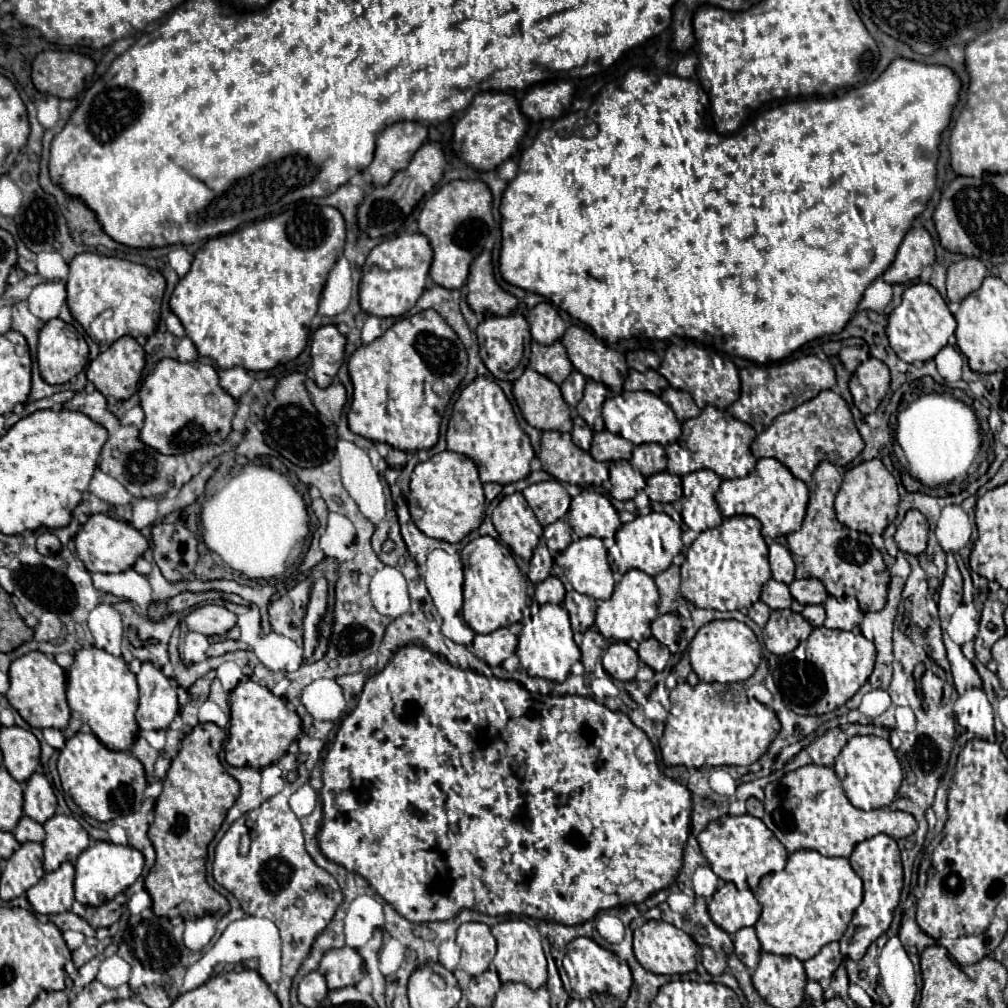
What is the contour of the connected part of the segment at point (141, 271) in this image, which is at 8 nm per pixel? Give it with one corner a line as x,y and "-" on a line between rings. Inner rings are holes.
81,252
69,264
69,310
87,334
99,344
111,345
121,336
151,336
155,332
155,322
159,320
163,292
165,278
159,270
149,270
143,264
135,264
123,258

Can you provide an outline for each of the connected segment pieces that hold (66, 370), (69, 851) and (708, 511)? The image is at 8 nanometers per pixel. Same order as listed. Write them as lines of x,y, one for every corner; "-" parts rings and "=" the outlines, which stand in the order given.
55,318
41,328
37,364
45,382
49,384
69,382
83,370
87,360
89,360
87,342
73,324
=
53,816
43,824
47,838
43,840
43,868
53,872
63,862
75,864
79,854
89,846
89,834
73,816
=
697,470
683,476
681,516
693,532
703,532
721,524
723,516
715,502
721,478
711,470

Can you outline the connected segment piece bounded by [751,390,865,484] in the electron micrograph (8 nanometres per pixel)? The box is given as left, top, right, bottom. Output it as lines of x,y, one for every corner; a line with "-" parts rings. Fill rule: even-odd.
823,390
791,412
779,414
751,444
751,452
757,458
777,458
795,478
807,484
811,482
811,474
819,462
827,460
835,466
847,466
863,448
865,442
853,422
847,402
833,390

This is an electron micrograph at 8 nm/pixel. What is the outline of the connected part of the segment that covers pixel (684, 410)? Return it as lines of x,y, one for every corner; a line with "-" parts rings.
669,386
669,388
663,390
661,400
671,406
671,410
675,412
675,416
677,416
679,422
689,420
689,418
695,418
695,416
699,416
699,412
701,412
701,410
697,408
697,404
693,402
691,394
685,392
685,390
675,390
675,388

